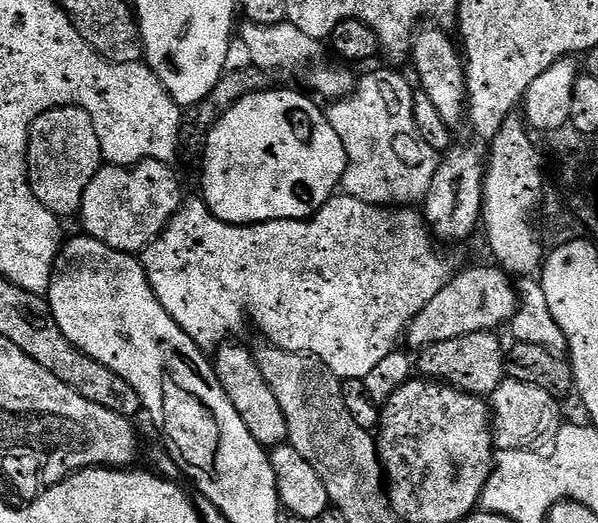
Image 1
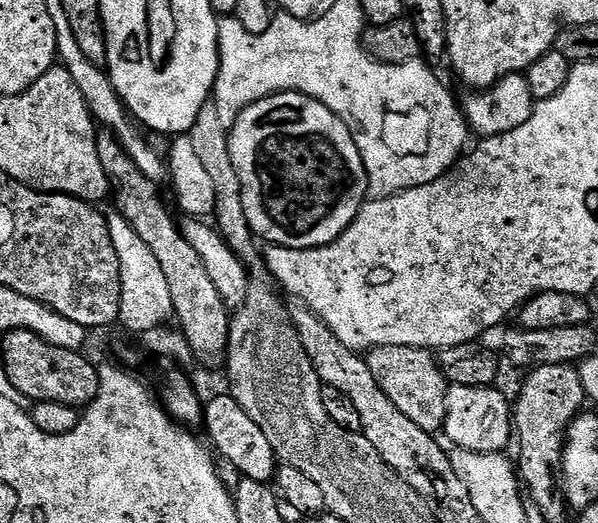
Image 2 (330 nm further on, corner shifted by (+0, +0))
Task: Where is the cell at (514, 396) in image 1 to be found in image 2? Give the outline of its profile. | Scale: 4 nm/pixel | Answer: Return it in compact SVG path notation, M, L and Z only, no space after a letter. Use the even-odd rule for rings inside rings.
M452 386L448 390L448 405L446 406L446 418L444 419L443 435L448 435L447 443L457 448L464 448L467 452L504 452L507 449L508 439L514 436L514 408L502 393L499 387L471 388L470 386Z

